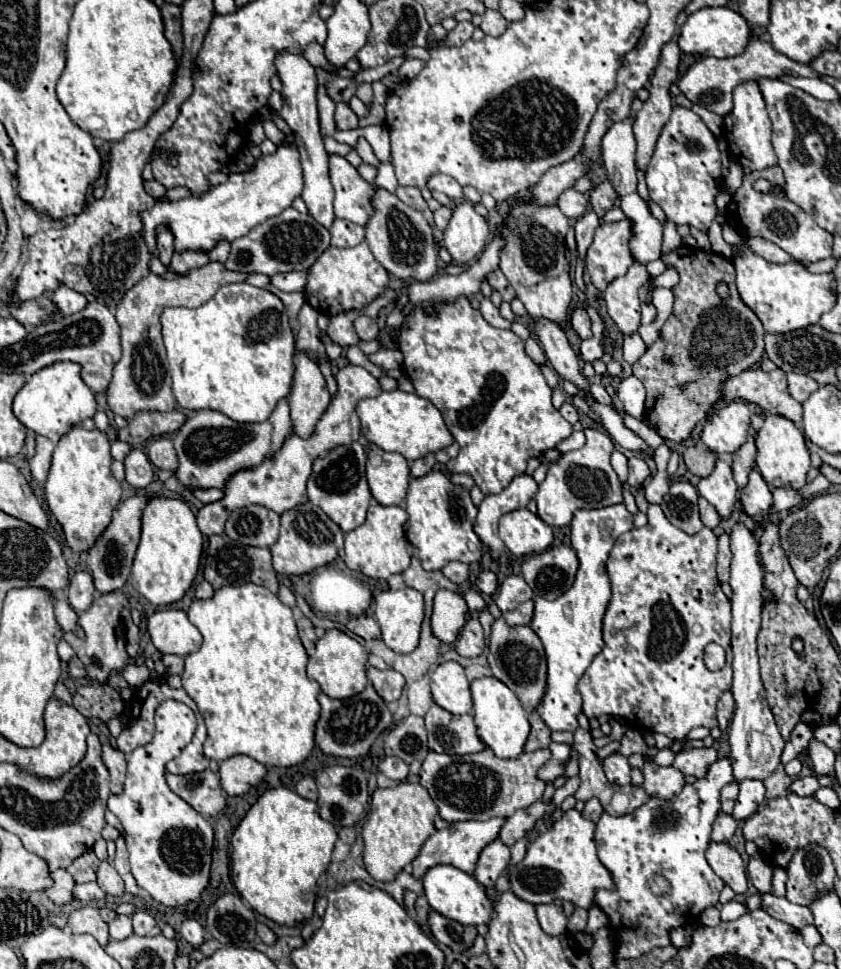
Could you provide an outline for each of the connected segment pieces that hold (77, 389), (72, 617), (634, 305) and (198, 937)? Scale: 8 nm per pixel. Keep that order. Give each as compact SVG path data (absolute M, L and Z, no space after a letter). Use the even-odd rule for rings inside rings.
M72 361L52 363L36 371L14 397L14 415L20 423L36 435L44 435L58 443L74 427L80 427L86 419L92 419L96 415L96 397L94 391L82 381L80 371L82 367Z
M56 601L56 621L58 621L58 625L62 627L64 633L72 631L80 639L84 639L84 631L78 625L78 615L76 615L76 611L66 601Z
M636 261L626 275L616 277L604 289L604 303L608 315L622 333L634 333L640 327L640 299L638 289L650 279L646 265Z
M186 919L184 923L182 923L182 927L180 927L180 935L182 935L182 939L186 939L192 947L200 947L202 945L202 941L204 941L204 927L198 923L198 921L194 921L194 919Z

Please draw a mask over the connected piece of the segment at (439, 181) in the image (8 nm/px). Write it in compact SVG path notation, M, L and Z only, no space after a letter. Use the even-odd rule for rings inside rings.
M440 173L438 175L430 175L426 187L430 191L442 191L454 201L462 201L462 187L450 175L440 175Z

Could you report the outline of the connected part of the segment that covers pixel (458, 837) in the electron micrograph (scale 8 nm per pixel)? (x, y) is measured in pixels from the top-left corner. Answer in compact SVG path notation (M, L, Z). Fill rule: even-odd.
M488 819L488 821L460 821L460 823L454 823L450 825L448 829L444 831L436 831L434 835L428 837L428 841L422 845L418 857L412 861L412 875L416 879L422 879L424 873L434 867L434 865L454 865L466 873L472 873L474 871L474 865L476 865L476 859L482 851L484 845L488 845L490 841L496 839L500 827L502 827L504 819Z

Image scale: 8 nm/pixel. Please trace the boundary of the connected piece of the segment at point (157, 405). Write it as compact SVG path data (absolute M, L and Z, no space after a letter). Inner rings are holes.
M212 261L200 269L190 269L188 273L166 271L164 275L150 273L138 281L116 307L116 321L120 323L122 337L122 359L114 367L114 377L106 391L108 405L116 415L132 417L138 411L172 411L176 399L172 395L172 379L166 359L166 349L162 341L160 313L166 307L200 307L204 305L222 285L246 281L248 275L240 271L230 271L220 261Z

